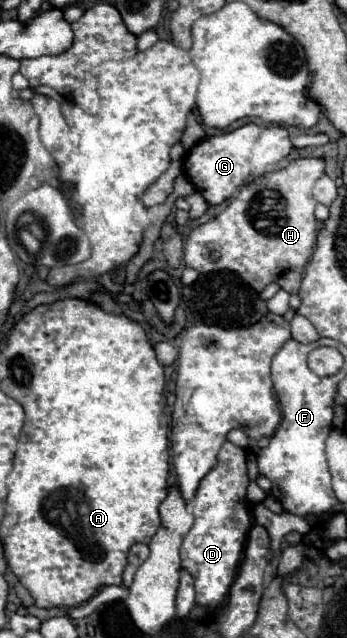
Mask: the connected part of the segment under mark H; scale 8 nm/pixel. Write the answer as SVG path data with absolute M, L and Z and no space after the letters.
M299 158L293 160L289 166L255 178L253 182L245 184L241 192L227 204L227 208L209 220L207 224L197 226L185 244L185 264L199 274L215 272L215 270L229 270L241 276L255 292L261 292L267 284L277 282L289 294L297 294L303 278L305 264L313 254L315 240L317 240L317 220L315 220L315 206L317 200L313 198L315 182L325 174L325 160L323 158Z

